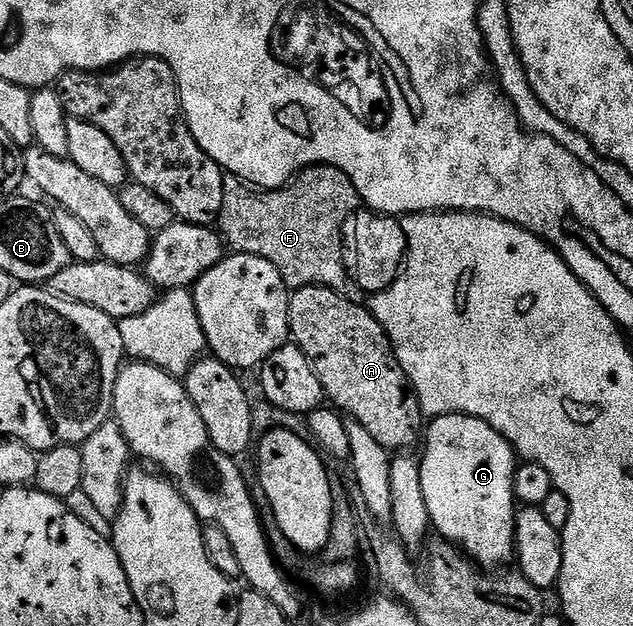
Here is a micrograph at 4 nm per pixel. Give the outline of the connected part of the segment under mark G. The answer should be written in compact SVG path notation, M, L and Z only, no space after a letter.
M438 415L427 424L424 455L419 456L422 469L422 494L430 509L432 526L441 540L462 549L473 563L484 569L500 569L514 555L514 521L518 504L514 493L514 473L518 456L498 432L486 421L469 415Z

